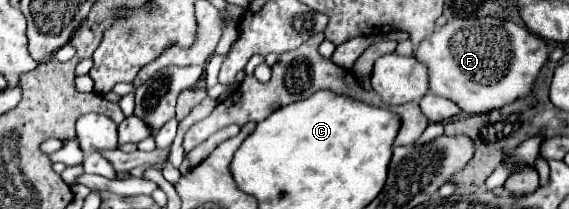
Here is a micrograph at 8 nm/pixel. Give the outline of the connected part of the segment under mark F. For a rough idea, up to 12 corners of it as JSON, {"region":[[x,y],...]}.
{"region":[[454,17],[418,45],[430,91],[468,115],[532,93],[550,47]]}

